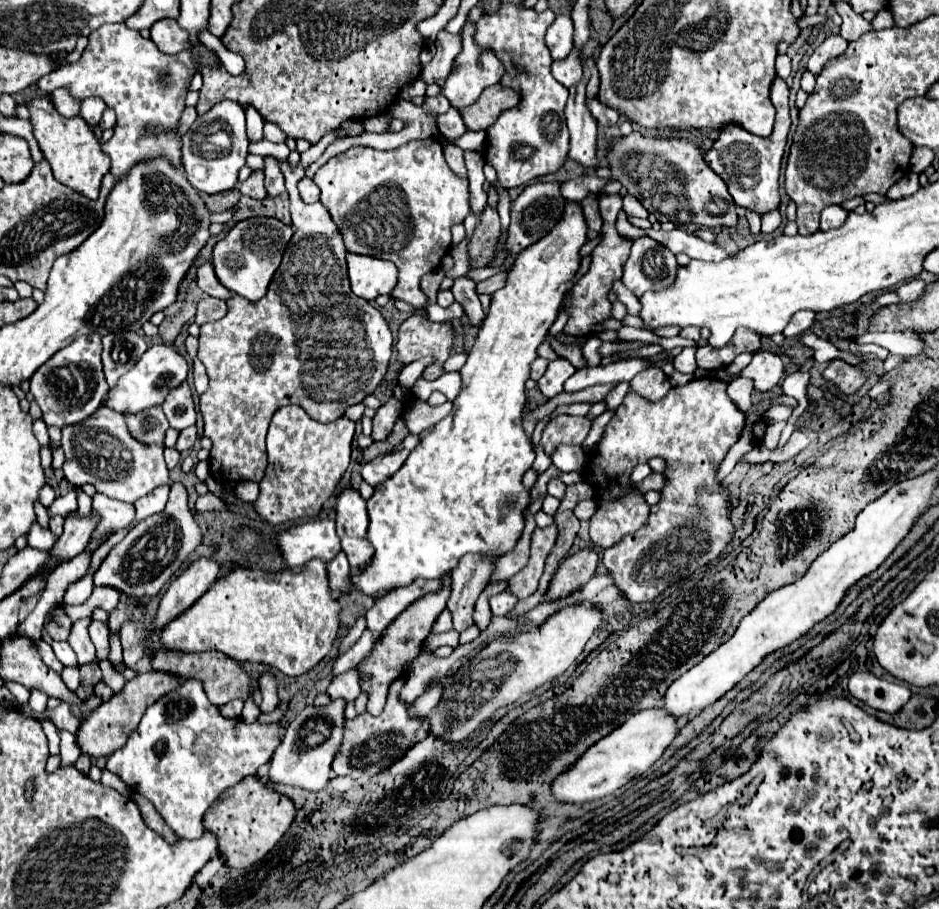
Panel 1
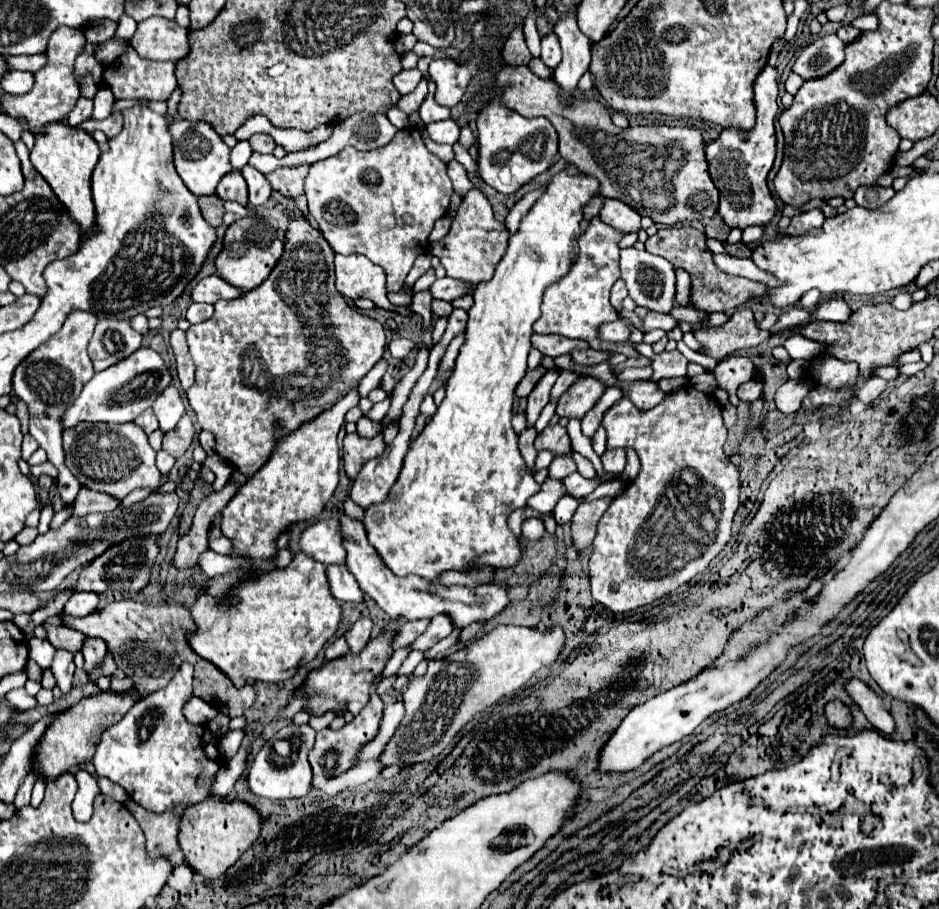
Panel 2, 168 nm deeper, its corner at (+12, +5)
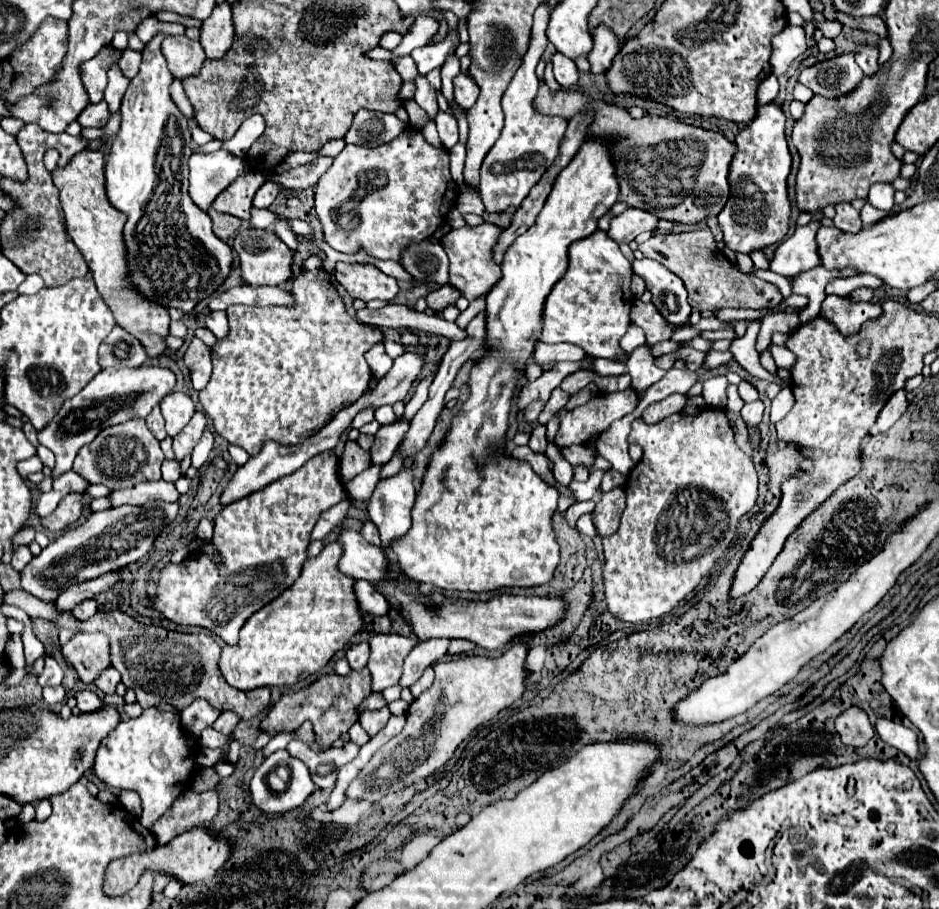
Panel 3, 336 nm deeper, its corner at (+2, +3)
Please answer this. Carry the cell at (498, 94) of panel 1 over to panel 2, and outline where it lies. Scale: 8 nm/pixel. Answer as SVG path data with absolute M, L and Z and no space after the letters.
M505 65L497 77L495 83L489 91L485 93L473 93L471 101L465 107L467 119L475 119L493 99L495 93L501 91L501 103L509 109L515 109L521 115L543 115L547 117L553 127L559 133L559 153L565 161L573 163L583 175L595 177L601 183L601 195L603 197L613 197L621 199L629 207L633 207L639 215L649 215L655 223L661 225L675 225L681 221L693 221L693 219L703 219L703 217L713 217L719 207L719 191L713 185L709 171L707 171L707 161L705 161L705 151L703 151L703 137L699 129L693 127L655 127L655 125L645 125L645 127L627 127L619 129L611 123L609 111L589 99L575 99L569 105L561 105L557 101L557 85L551 79L539 79L537 75L531 73L527 65Z

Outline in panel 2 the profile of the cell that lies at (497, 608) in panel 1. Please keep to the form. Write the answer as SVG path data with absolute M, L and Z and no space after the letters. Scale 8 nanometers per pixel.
M345 513L339 517L339 527L341 527L341 539L343 539L343 549L347 551L347 569L353 573L357 579L361 591L369 595L371 599L377 601L377 605L393 619L405 617L405 619L433 619L439 613L449 613L453 619L453 625L457 627L467 627L475 621L489 621L495 617L507 603L507 591L495 583L479 585L479 587L439 587L435 583L429 583L417 575L407 575L407 577L397 577L393 575L381 557L377 557L377 551L369 545L363 523L359 519L353 519Z

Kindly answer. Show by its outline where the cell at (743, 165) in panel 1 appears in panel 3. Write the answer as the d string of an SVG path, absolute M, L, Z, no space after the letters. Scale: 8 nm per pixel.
M769 103L757 109L755 119L737 135L737 153L731 163L731 195L717 215L725 245L735 253L751 255L781 241L789 231L791 201L787 195L787 177L791 173L791 153L785 136L786 117L779 105Z

